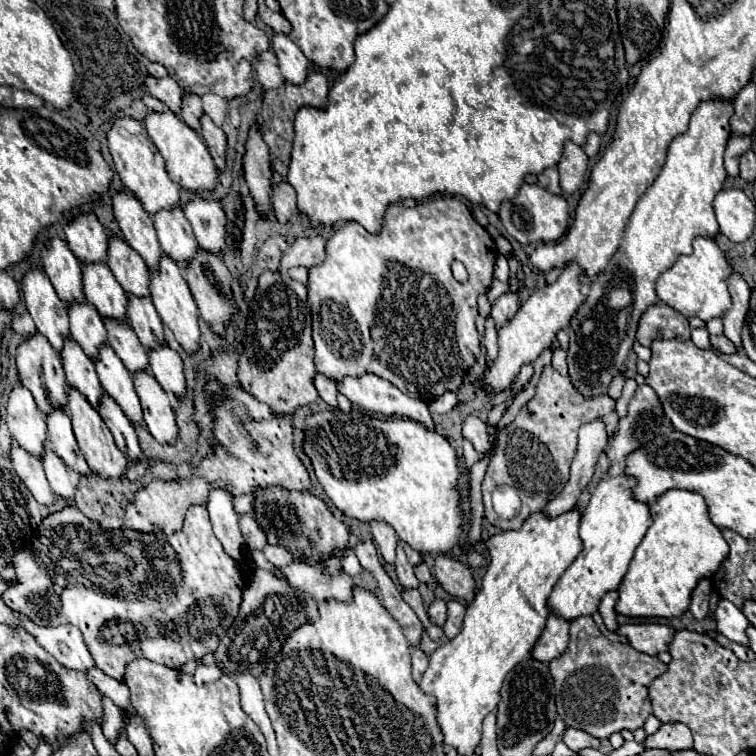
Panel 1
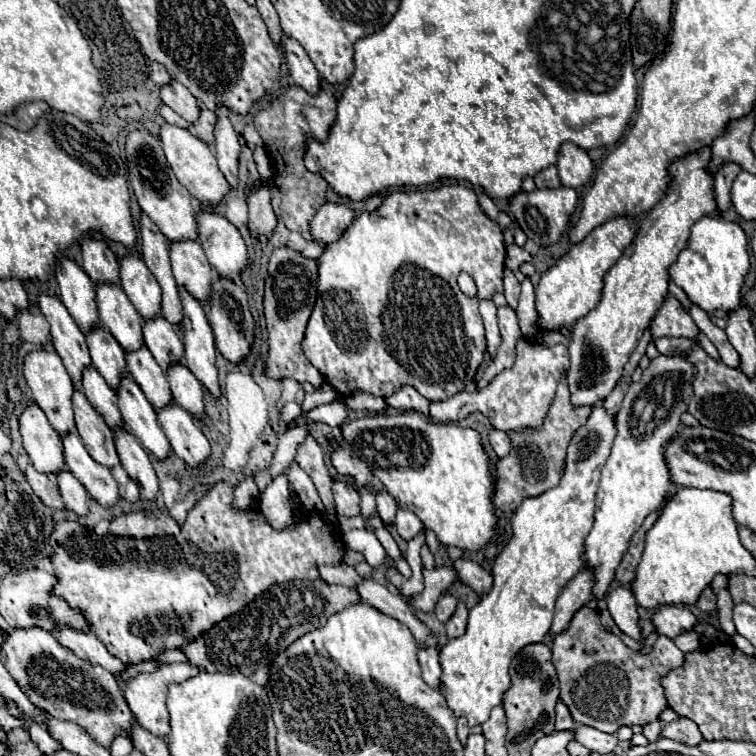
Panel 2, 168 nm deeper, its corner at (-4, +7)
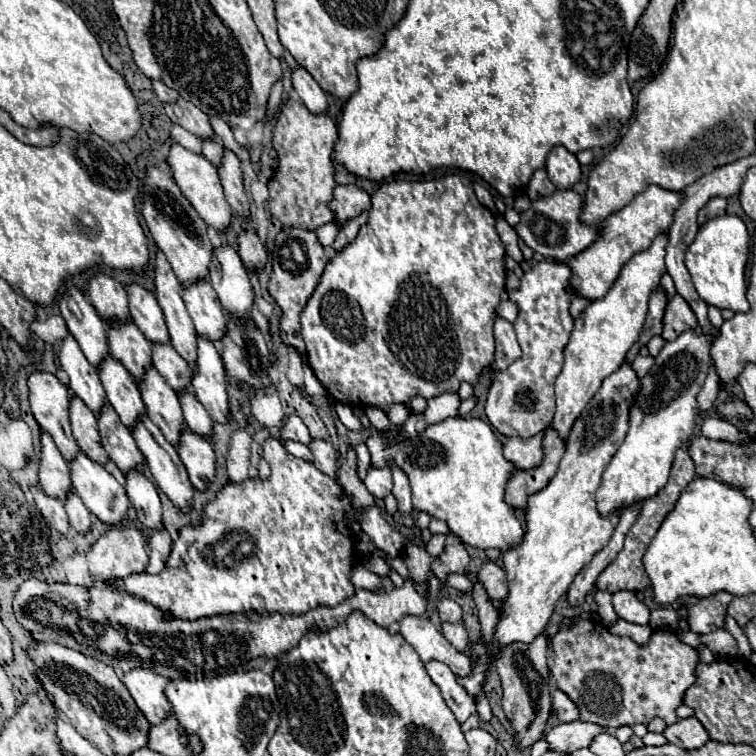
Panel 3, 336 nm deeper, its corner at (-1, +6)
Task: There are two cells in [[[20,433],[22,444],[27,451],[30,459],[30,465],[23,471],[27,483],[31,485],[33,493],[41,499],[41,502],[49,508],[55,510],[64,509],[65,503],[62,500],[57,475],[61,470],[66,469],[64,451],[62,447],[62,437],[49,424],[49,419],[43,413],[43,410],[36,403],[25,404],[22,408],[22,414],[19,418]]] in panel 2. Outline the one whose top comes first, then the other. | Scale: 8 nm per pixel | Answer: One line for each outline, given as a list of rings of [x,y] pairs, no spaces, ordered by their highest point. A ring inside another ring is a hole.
[[[36,403],[25,404],[19,418],[22,444],[38,472],[58,474],[66,469],[62,437]]]
[[[32,465],[23,471],[23,475],[31,485],[33,493],[45,506],[55,510],[64,509],[65,503],[59,491],[57,475],[38,472]]]

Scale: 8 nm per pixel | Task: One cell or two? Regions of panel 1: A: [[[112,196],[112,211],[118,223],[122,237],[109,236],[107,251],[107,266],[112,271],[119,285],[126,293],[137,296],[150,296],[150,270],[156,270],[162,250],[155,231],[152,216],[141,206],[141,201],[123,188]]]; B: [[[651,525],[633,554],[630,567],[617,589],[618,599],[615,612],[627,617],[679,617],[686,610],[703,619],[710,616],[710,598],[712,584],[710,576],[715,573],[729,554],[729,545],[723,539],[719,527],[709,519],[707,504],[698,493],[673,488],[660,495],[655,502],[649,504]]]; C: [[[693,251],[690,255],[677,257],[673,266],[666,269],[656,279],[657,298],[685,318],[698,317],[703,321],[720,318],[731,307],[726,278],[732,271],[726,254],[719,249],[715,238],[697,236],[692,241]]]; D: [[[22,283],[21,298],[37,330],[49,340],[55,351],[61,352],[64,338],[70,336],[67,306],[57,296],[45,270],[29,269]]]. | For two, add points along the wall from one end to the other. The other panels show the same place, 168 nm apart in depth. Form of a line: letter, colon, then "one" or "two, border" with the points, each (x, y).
A: two, border (121, 237), (143, 259), (149, 270)
B: two, border (708, 577), (703, 577), (695, 585), (690, 594), (688, 609)
C: one
D: one

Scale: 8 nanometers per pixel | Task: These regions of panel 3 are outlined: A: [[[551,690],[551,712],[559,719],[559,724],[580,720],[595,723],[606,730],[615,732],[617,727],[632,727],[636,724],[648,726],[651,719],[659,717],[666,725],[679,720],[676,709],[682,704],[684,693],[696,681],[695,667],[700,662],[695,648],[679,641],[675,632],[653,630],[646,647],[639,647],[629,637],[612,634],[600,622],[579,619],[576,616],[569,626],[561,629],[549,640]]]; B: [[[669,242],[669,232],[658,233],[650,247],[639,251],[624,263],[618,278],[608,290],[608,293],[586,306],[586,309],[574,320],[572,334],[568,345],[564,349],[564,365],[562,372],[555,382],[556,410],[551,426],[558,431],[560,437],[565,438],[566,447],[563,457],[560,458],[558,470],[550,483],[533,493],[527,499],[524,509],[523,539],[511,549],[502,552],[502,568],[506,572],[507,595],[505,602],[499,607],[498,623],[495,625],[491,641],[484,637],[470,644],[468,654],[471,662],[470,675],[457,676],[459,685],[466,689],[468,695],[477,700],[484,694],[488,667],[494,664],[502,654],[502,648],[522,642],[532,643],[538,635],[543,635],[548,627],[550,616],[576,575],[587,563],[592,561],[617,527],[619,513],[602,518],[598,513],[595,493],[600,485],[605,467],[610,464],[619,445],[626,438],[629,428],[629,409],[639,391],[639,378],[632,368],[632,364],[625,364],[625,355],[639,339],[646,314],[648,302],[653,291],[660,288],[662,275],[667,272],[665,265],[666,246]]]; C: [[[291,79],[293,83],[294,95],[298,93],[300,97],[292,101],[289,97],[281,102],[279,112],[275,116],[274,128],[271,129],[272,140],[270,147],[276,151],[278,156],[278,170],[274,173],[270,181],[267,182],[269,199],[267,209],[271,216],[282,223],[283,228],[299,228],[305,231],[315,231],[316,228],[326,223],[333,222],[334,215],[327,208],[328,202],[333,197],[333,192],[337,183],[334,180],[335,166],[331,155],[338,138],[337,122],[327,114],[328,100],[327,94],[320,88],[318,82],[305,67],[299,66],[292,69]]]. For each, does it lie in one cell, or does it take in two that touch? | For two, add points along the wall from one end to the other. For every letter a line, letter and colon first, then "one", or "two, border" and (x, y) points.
A: two, border (553, 687), (559, 688), (574, 703), (579, 719)
B: two, border (624, 364), (601, 383), (575, 418), (566, 438)
C: two, border (297, 100), (311, 112), (326, 112)

